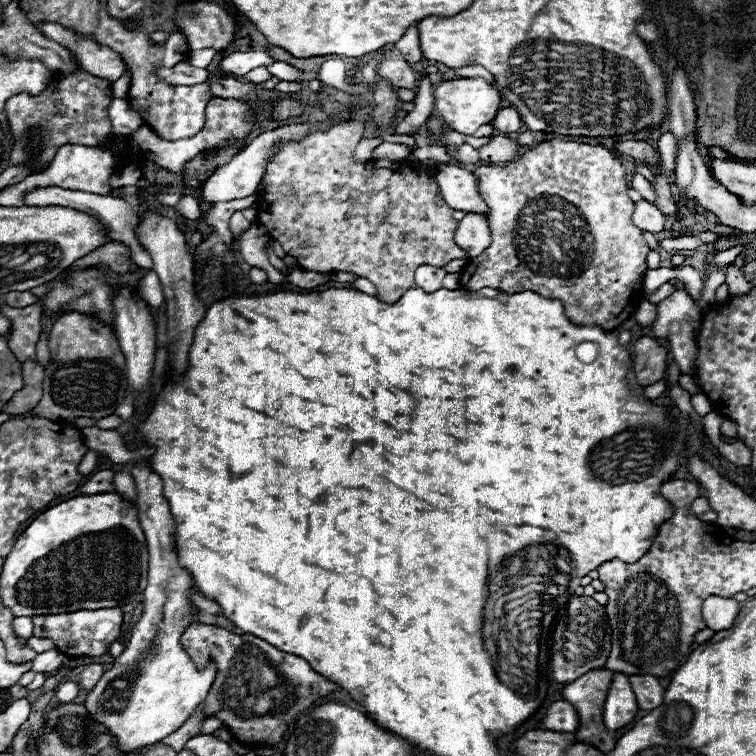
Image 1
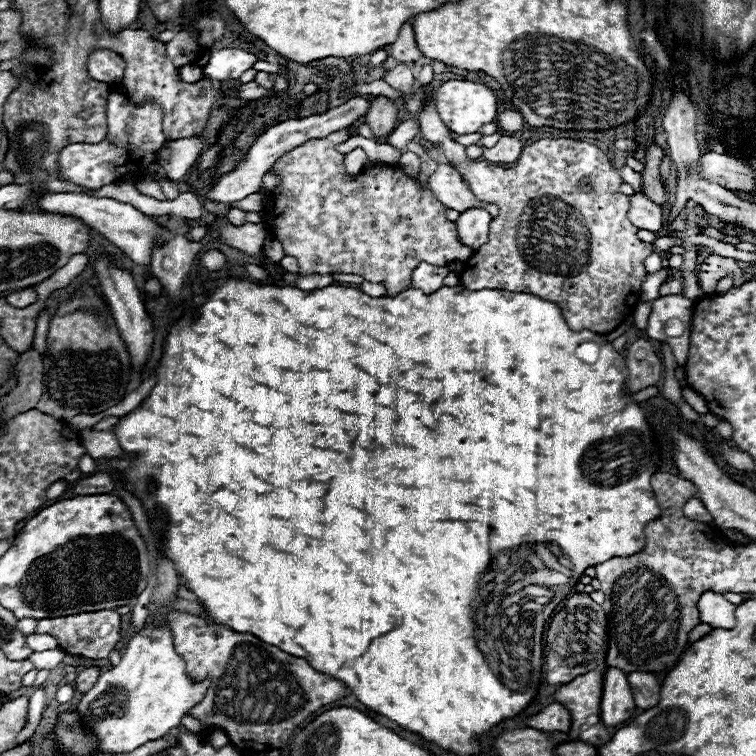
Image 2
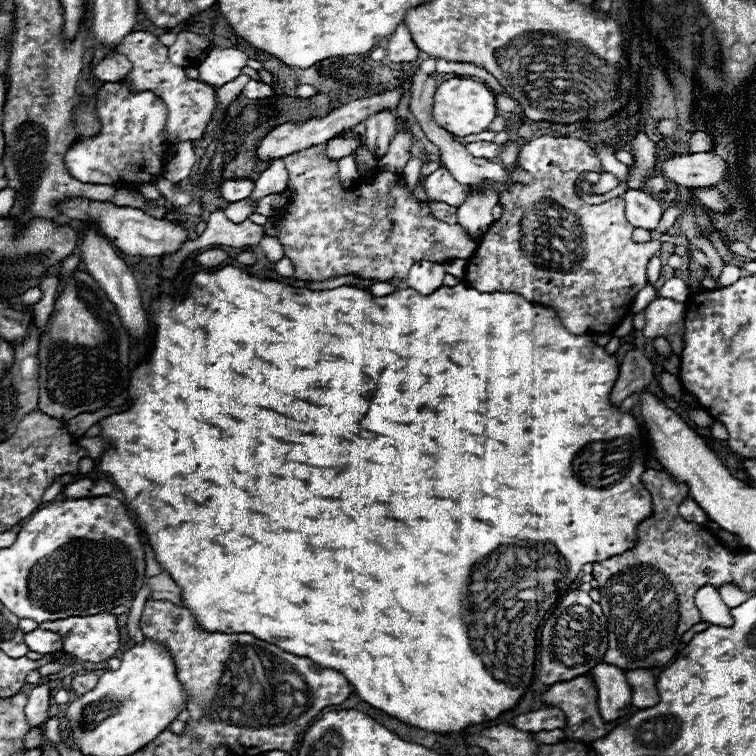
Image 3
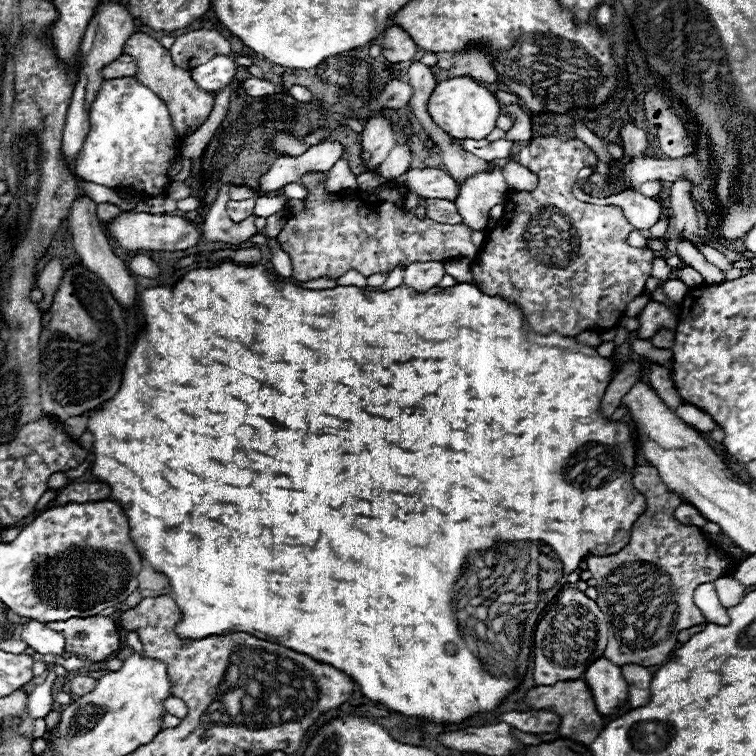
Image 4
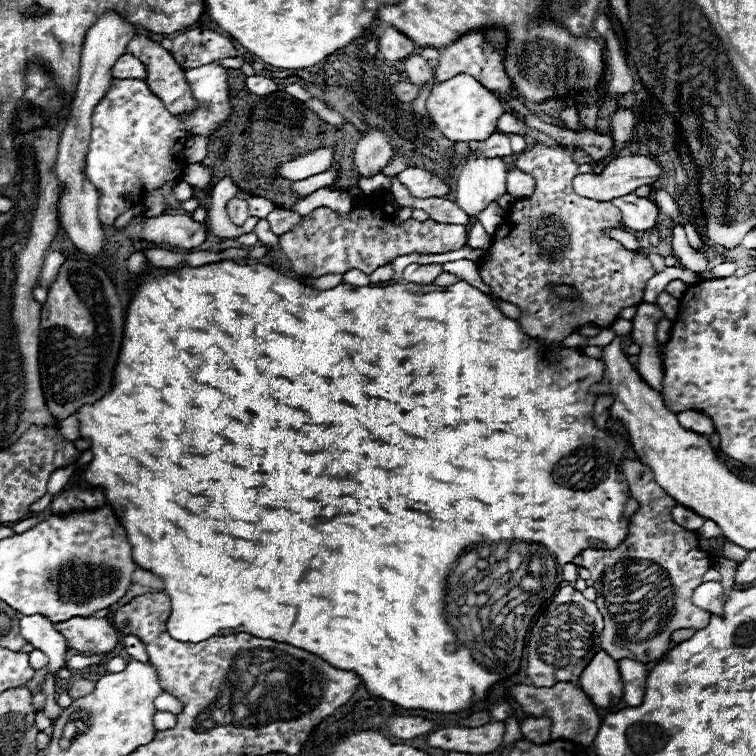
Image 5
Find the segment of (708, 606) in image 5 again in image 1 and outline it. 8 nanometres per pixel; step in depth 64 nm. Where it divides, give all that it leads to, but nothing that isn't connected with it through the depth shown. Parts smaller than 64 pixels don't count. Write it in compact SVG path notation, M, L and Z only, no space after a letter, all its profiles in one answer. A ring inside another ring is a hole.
M708 596L702 602L702 618L708 628L716 630L726 630L732 626L736 614L740 610L740 604L732 598L722 598L722 596Z

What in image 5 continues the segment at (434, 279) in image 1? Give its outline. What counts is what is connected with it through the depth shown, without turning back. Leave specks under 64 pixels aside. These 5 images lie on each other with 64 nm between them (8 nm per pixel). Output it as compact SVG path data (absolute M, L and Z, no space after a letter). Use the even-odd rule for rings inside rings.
M410 264L402 272L402 280L412 284L432 284L440 272L440 264Z

